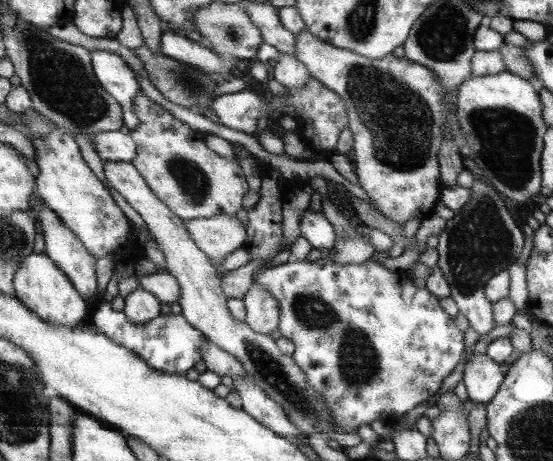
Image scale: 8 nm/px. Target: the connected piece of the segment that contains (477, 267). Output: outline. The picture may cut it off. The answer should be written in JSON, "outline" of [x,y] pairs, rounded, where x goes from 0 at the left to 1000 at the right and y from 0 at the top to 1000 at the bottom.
{"outline":[[[857,386],[848,408],[848,436],[828,458],[823,469],[807,479],[807,492],[794,514],[788,536],[794,562],[790,577],[797,581],[801,597],[816,618],[816,646],[826,657],[832,679],[848,694],[848,705],[868,725],[882,725],[892,711],[892,657],[877,642],[877,616],[902,590],[935,568],[948,542],[949,508],[942,495],[942,482],[929,477],[911,445],[908,427],[895,406],[890,406],[877,388]]]}

